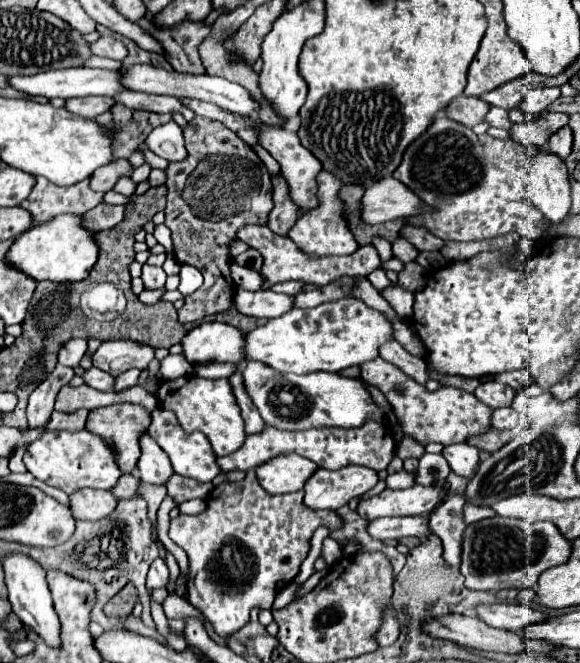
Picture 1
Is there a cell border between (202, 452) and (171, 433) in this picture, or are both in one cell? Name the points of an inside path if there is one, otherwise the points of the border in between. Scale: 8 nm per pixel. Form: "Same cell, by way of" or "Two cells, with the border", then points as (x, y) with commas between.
Same cell, by way of (185, 445)

